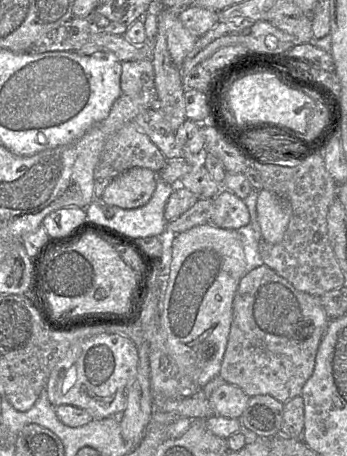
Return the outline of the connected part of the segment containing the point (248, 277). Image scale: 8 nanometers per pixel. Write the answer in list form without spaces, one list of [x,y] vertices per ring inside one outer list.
[[[265,264],[245,274],[235,293],[233,320],[219,376],[226,383],[241,388],[249,397],[269,395],[284,404],[300,396],[313,373],[317,350],[330,322],[320,297],[295,289]]]

